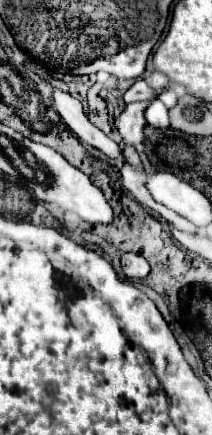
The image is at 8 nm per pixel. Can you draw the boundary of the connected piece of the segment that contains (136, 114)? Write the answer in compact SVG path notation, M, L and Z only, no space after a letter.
M143 101L143 103L129 103L125 107L125 111L119 115L119 119L115 121L115 127L119 129L123 141L127 145L137 145L137 143L143 143L145 135L143 135L143 127L147 125L145 117L143 117L143 111L145 107L149 105L149 101Z

